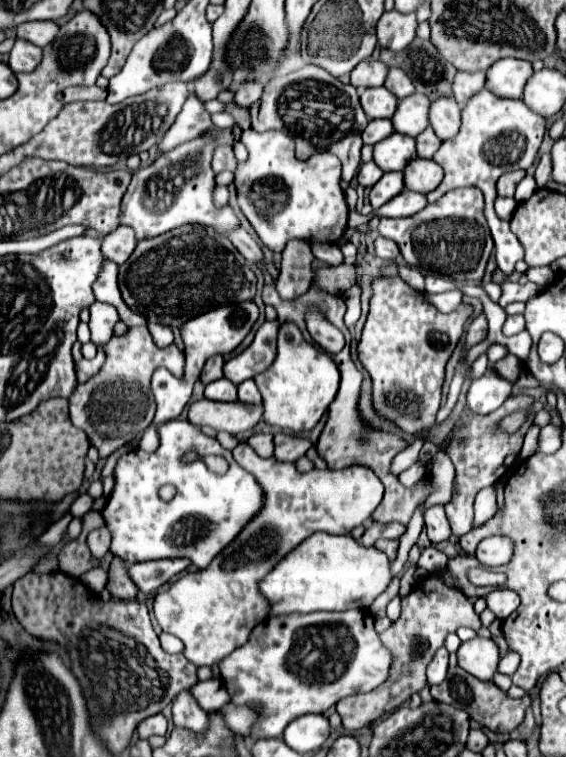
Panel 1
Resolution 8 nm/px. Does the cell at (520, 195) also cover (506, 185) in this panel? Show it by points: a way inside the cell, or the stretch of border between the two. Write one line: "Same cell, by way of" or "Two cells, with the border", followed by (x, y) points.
Two cells, with the border (514, 197), (517, 185), (521, 182), (521, 179), (523, 179), (523, 177), (525, 177), (525, 175), (528, 172)

